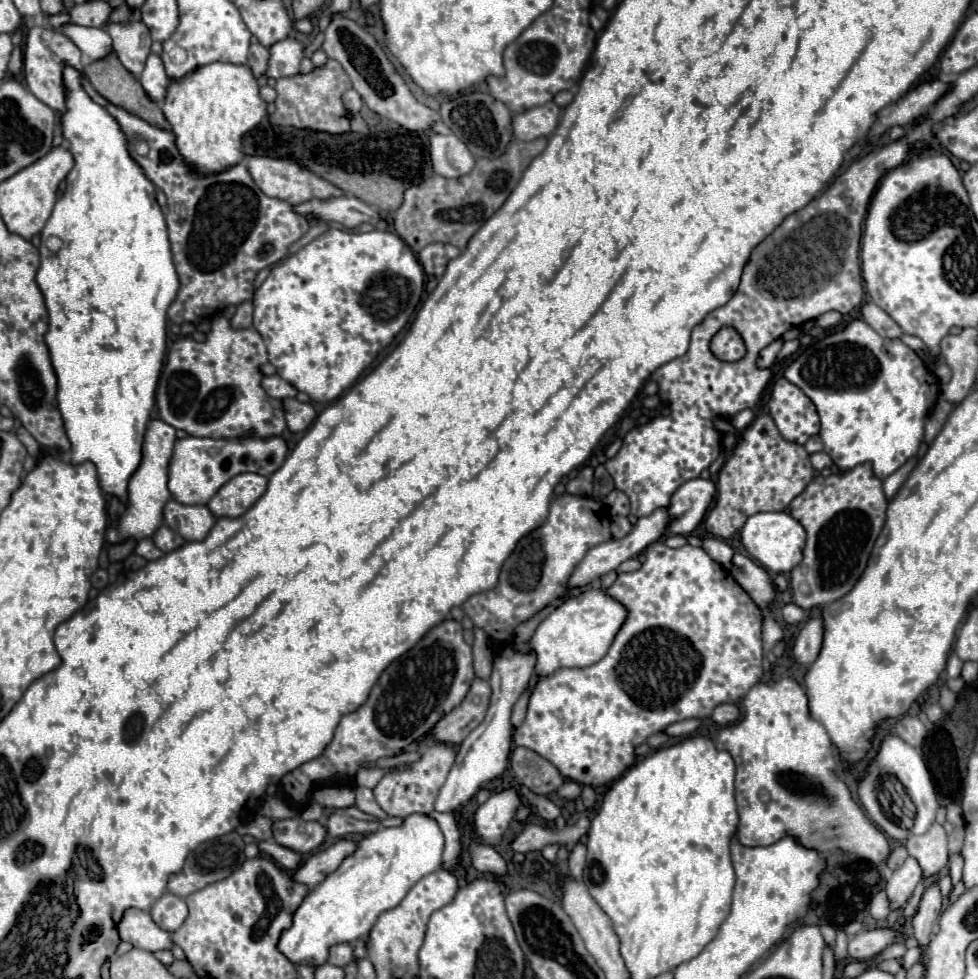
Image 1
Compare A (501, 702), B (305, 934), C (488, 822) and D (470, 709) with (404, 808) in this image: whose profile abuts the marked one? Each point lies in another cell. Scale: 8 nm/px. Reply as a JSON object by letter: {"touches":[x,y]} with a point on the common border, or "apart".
{"A":{"touches":[446,778]},"B":{"touches":[415,812]},"C":"apart","D":{"touches":[443,742]}}

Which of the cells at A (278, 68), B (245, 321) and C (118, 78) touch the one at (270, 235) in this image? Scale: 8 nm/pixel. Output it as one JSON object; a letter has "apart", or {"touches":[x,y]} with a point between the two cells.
{"A":"apart","B":{"touches":[241,303]},"C":{"touches":[123,108]}}

